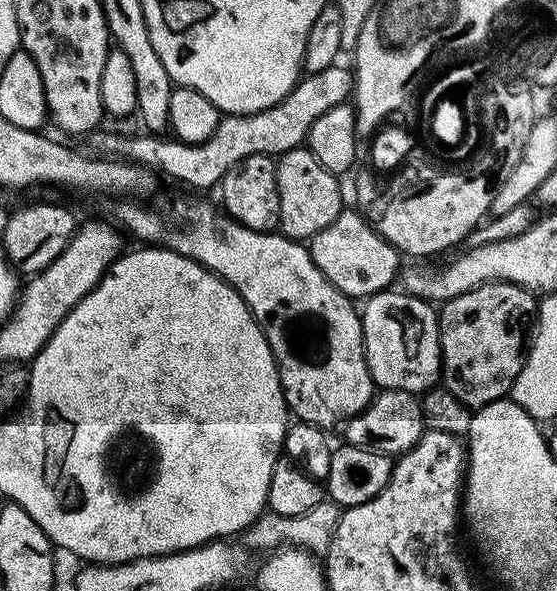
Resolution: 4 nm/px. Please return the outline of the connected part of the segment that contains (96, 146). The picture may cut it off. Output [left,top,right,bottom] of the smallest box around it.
[85,63,354,189]

